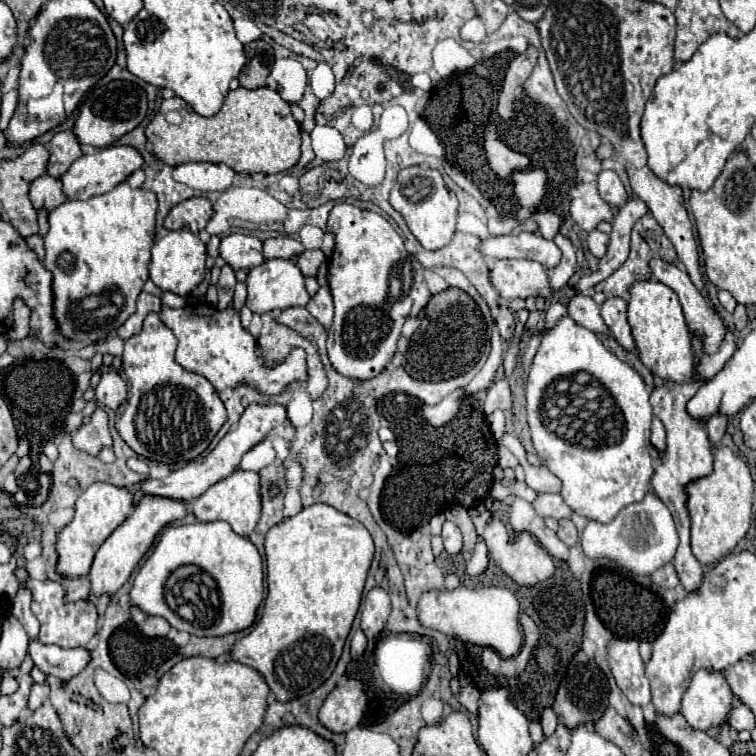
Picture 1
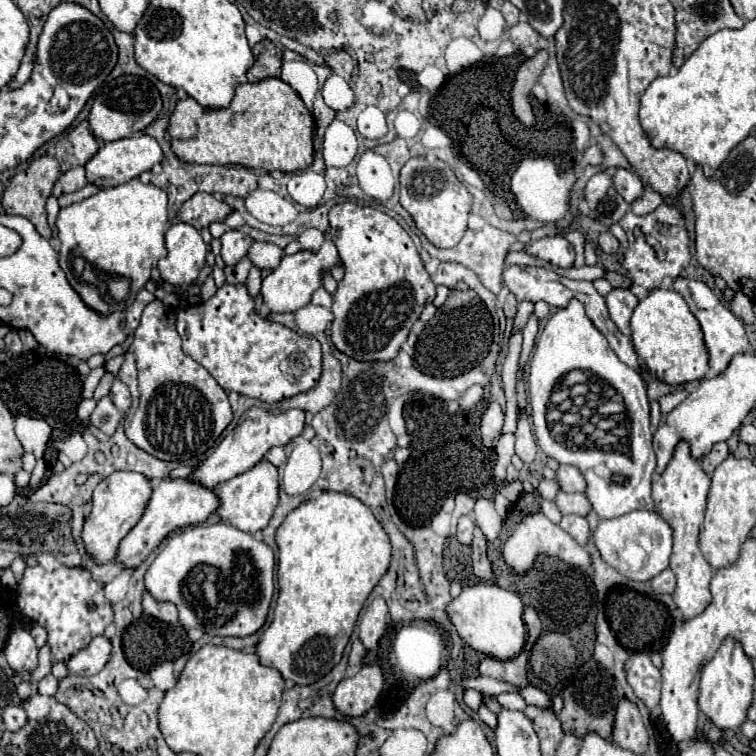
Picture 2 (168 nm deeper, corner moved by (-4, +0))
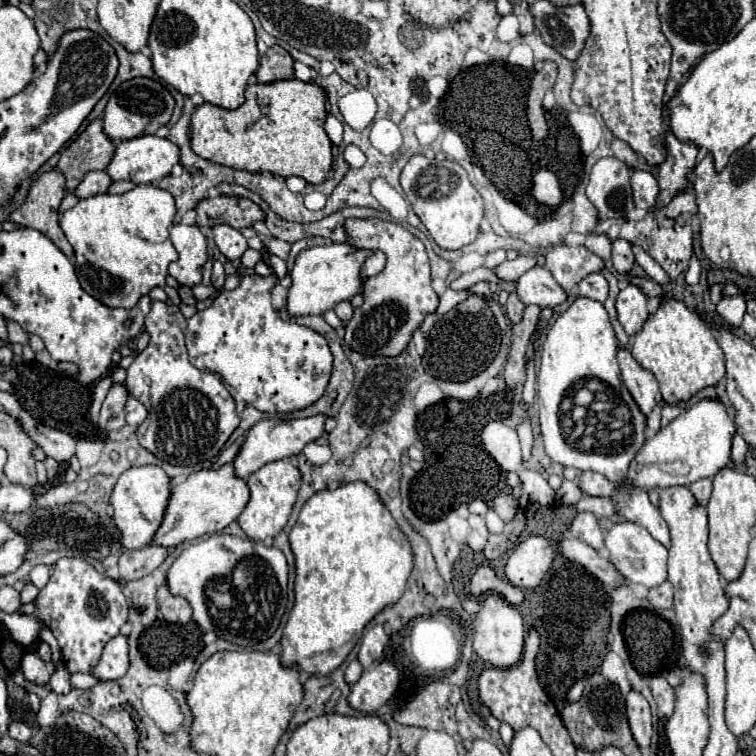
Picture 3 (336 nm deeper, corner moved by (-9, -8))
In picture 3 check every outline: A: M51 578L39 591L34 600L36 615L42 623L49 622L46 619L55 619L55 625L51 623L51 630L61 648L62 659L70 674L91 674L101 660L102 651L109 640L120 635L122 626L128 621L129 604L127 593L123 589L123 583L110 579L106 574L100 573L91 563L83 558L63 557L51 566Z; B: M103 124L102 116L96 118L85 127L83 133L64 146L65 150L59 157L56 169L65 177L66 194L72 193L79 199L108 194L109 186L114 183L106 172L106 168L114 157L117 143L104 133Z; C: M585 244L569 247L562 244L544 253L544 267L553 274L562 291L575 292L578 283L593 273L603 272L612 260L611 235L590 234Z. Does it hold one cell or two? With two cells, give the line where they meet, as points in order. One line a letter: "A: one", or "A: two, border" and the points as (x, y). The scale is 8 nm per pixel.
A: one
B: two, border (105, 170), (90, 170), (75, 188), (74, 193)
C: two, border (583, 245), (595, 253), (607, 262)

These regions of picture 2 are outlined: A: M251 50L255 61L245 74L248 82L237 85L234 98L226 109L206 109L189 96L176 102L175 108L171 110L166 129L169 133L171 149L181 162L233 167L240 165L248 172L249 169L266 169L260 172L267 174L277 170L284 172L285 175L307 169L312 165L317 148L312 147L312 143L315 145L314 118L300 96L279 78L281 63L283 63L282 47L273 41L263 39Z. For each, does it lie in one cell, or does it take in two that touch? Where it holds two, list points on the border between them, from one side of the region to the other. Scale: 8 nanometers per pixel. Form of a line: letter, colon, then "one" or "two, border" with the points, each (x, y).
A: two, border (278, 78), (270, 76), (257, 82), (248, 82)

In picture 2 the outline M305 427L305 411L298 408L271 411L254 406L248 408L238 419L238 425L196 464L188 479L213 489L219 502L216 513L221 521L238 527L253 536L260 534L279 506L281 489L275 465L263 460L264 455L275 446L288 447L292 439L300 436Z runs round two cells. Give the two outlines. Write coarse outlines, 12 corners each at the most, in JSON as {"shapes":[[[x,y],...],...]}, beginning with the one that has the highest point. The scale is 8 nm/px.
{"shapes":[[[248,408],[188,479],[206,489],[301,435],[305,411]],[[275,465],[216,485],[221,521],[253,536],[279,506]]]}

